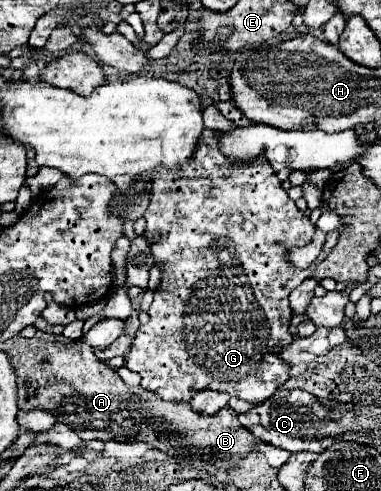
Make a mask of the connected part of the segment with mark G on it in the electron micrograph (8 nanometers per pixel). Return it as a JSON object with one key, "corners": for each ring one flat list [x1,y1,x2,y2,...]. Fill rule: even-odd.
{"corners":[[211,129,203,131,203,137,201,137,201,143,199,143,199,149,197,149,195,157,187,165,183,165,183,169,177,169,177,173,171,179,169,179,169,171,167,169,157,169,155,171,151,203,149,203,147,213,143,217,147,221,145,237,151,243,151,251,153,251,155,263,161,267,163,277,161,277,161,285,155,291,153,303,149,307,151,321,137,329,137,335,135,335,135,341,131,345,131,351,127,355,125,365,131,371,141,375,141,387,143,389,153,391,161,399,167,399,167,401,181,401,181,399,189,401,193,397,193,393,197,393,201,389,213,389,213,391,227,391,227,393,231,393,231,395,235,395,239,399,255,403,255,405,263,403,267,397,271,397,289,379,289,367,277,359,279,345,285,345,287,341,293,339,289,335,289,331,287,331,289,319,293,317,287,297,289,297,289,293,297,285,301,285,313,273,313,267,311,269,297,269,287,259,287,251,293,249,293,247,303,247,303,245,311,243,315,227,309,223,307,215,297,209,295,201,281,187,281,181,277,179,273,167,269,165,269,161,263,155,259,155,251,163,239,163,239,165,237,163,229,163,229,159,223,157,221,147,219,147,219,131,211,131]]}

